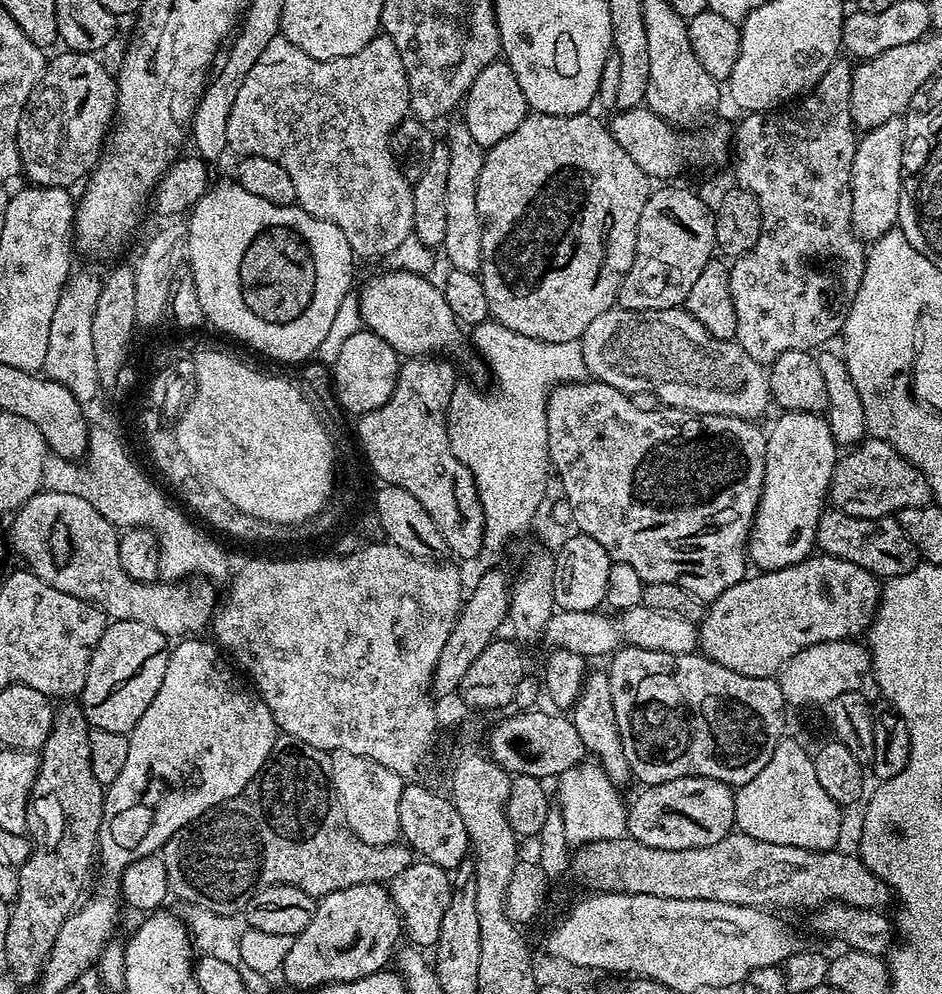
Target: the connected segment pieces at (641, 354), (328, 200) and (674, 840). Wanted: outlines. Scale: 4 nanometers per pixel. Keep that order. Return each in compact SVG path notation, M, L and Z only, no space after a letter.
M614 306L610 310L606 310L606 314L598 314L598 318L594 318L594 322L590 322L590 326L586 326L584 335L580 337L579 341L582 346L582 358L588 367L588 376L601 380L604 384L614 386L620 392L629 394L649 392L651 396L659 398L661 405L670 408L681 408L687 412L697 412L698 414L726 414L727 416L737 416L743 420L753 422L759 421L761 419L759 416L767 408L770 408L768 374L765 365L754 362L754 358L750 358L750 354L746 354L746 350L742 350L742 346L736 343L735 340L714 338L714 334L710 334L710 330L706 330L706 326L702 326L702 322L698 322L698 318L690 315L687 308L683 306L663 308L662 310L634 310L633 308Z
M282 34L273 38L266 46L266 50L262 52L262 56L251 67L250 72L246 74L246 80L242 83L242 88L238 91L238 98L234 101L233 110L230 111L230 118L227 123L226 138L228 139L228 148L233 152L240 152L241 157L261 156L262 158L270 158L270 162L278 162L278 166L282 166L282 170L286 170L286 174L290 174L290 178L294 178L294 190L296 191L296 204L301 208L305 208L314 218L322 218L326 222L330 222L334 226L338 226L338 230L342 230L342 234L346 234L346 242L350 242L353 253L357 257L360 256L380 256L387 258L391 252L398 250L398 246L402 246L402 242L406 242L406 238L413 235L412 227L414 226L414 198L412 197L412 184L409 183L407 177L401 172L401 165L398 163L396 156L392 151L392 133L405 117L409 115L408 107L408 75L406 74L406 66L402 66L402 54L398 52L398 46L394 44L389 36L377 34L366 46L362 46L362 50L358 50L358 54L350 54L346 58L334 58L333 60L319 60L318 58L310 58L310 54L306 54L306 50L302 50L298 46L294 46L294 42L290 42Z
M687 776L686 778L674 778L670 782L662 782L661 784L649 784L636 796L636 801L627 805L628 810L628 831L627 835L631 839L642 842L642 846L650 846L654 850L694 850L702 846L714 846L714 842L722 842L722 838L726 838L736 828L736 794L733 785L723 784L714 778L706 778L705 776Z

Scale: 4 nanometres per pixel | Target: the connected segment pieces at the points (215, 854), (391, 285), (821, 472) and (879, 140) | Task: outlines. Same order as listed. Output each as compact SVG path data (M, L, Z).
M277 735L276 746L266 758L262 770L258 770L258 774L254 774L251 782L237 796L230 798L224 804L218 805L217 808L211 808L209 812L199 816L190 827L178 830L164 844L162 855L171 895L173 897L177 896L180 900L185 900L183 903L193 908L214 910L218 914L236 914L243 909L251 896L258 894L264 888L269 888L271 884L289 884L306 894L319 898L330 894L334 890L346 890L350 886L362 886L363 884L387 885L394 878L398 878L398 874L402 874L402 870L406 870L406 866L414 863L412 849L403 842L387 844L386 846L370 846L366 842L362 842L362 838L355 836L348 829L348 823L340 809L340 799L336 797L336 793L332 790L331 775L332 762L329 753L318 750L314 746L306 746L306 742L298 742L292 736Z
M383 270L377 276L372 276L364 285L358 288L360 302L360 319L363 327L369 332L378 334L397 354L404 358L417 356L436 356L437 354L452 354L466 344L466 332L460 321L454 318L450 306L446 306L446 298L439 287L431 284L428 276L419 276L414 272L398 272Z
M785 412L772 424L772 432L767 433L766 466L764 485L758 502L756 517L748 535L748 558L757 564L760 572L782 570L808 559L816 548L816 530L820 513L825 511L829 499L828 488L838 459L838 445L830 434L830 426L823 415L815 412Z
M901 117L890 118L890 122L882 122L882 126L867 129L856 141L854 166L852 167L852 229L865 242L882 238L886 230L897 227L898 206L904 167L904 139L906 126Z

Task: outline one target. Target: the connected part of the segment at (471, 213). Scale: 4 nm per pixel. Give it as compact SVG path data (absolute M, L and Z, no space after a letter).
M456 118L452 122L446 137L450 150L450 175L446 182L446 238L442 252L448 255L452 268L479 273L482 262L482 222L478 214L478 174L482 174L486 150L474 142L463 119Z

